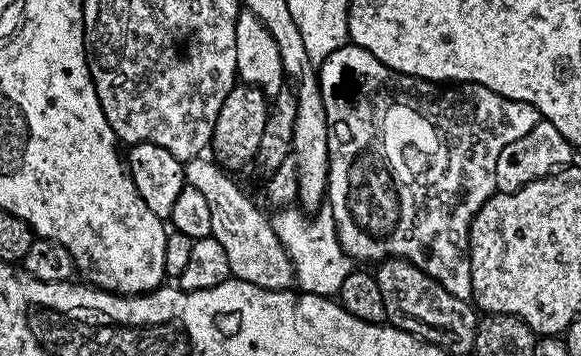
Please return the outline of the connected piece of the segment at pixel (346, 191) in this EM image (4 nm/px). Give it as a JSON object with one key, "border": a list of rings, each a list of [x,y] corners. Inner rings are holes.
{"border":[[[352,43],[340,45],[338,49],[331,51],[331,55],[327,55],[325,61],[320,62],[319,80],[325,108],[325,121],[329,125],[327,209],[333,214],[337,238],[345,248],[345,252],[358,262],[380,263],[386,259],[410,261],[412,265],[419,267],[427,275],[431,275],[431,279],[439,282],[444,289],[451,291],[451,295],[469,301],[473,296],[471,263],[469,262],[469,228],[479,207],[483,207],[483,203],[487,203],[487,199],[492,197],[496,190],[495,163],[499,159],[499,151],[503,151],[507,143],[515,143],[515,139],[527,135],[527,131],[535,127],[535,123],[539,120],[536,107],[515,99],[507,99],[479,83],[470,81],[438,83],[424,81],[422,77],[408,77],[393,69],[388,69],[386,65],[379,63],[379,59],[375,59],[375,55],[371,55],[371,51],[363,51],[363,47]]]}

